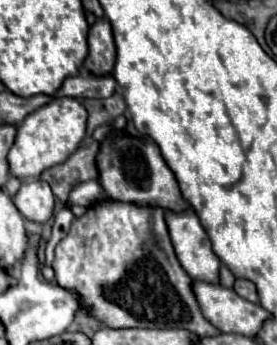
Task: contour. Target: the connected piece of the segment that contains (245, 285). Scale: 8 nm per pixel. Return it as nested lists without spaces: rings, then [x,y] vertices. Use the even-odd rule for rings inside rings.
[[[236,280],[234,282],[234,290],[238,296],[250,300],[250,302],[258,302],[258,294],[256,294],[256,286],[250,280]]]

